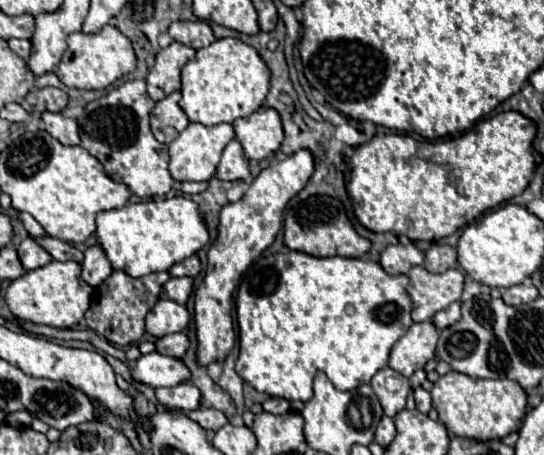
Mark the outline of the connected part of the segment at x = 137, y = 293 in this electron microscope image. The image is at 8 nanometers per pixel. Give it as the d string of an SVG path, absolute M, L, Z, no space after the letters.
M114 269L112 275L96 287L96 293L92 295L92 305L86 313L86 325L104 335L114 345L132 345L144 335L144 317L146 313L156 305L162 285L170 279L166 271L162 273L150 273L144 277L130 277L128 273Z

